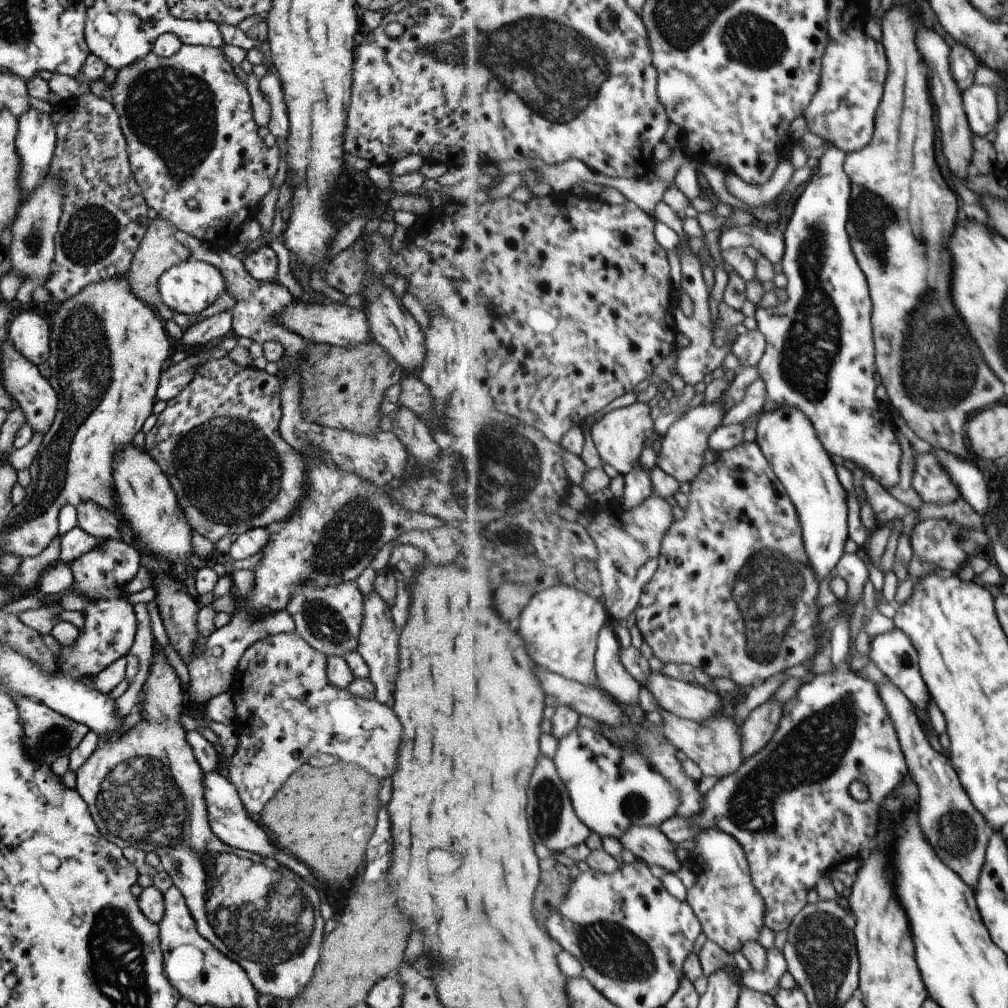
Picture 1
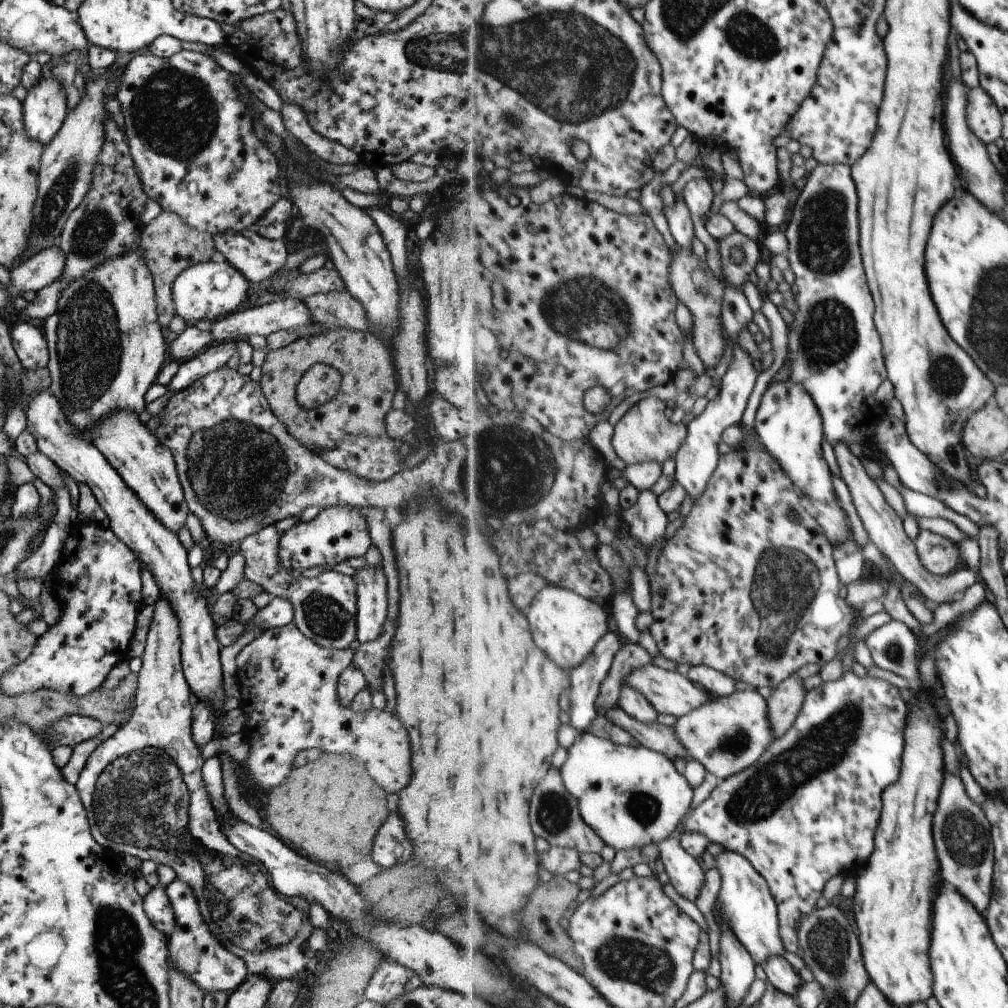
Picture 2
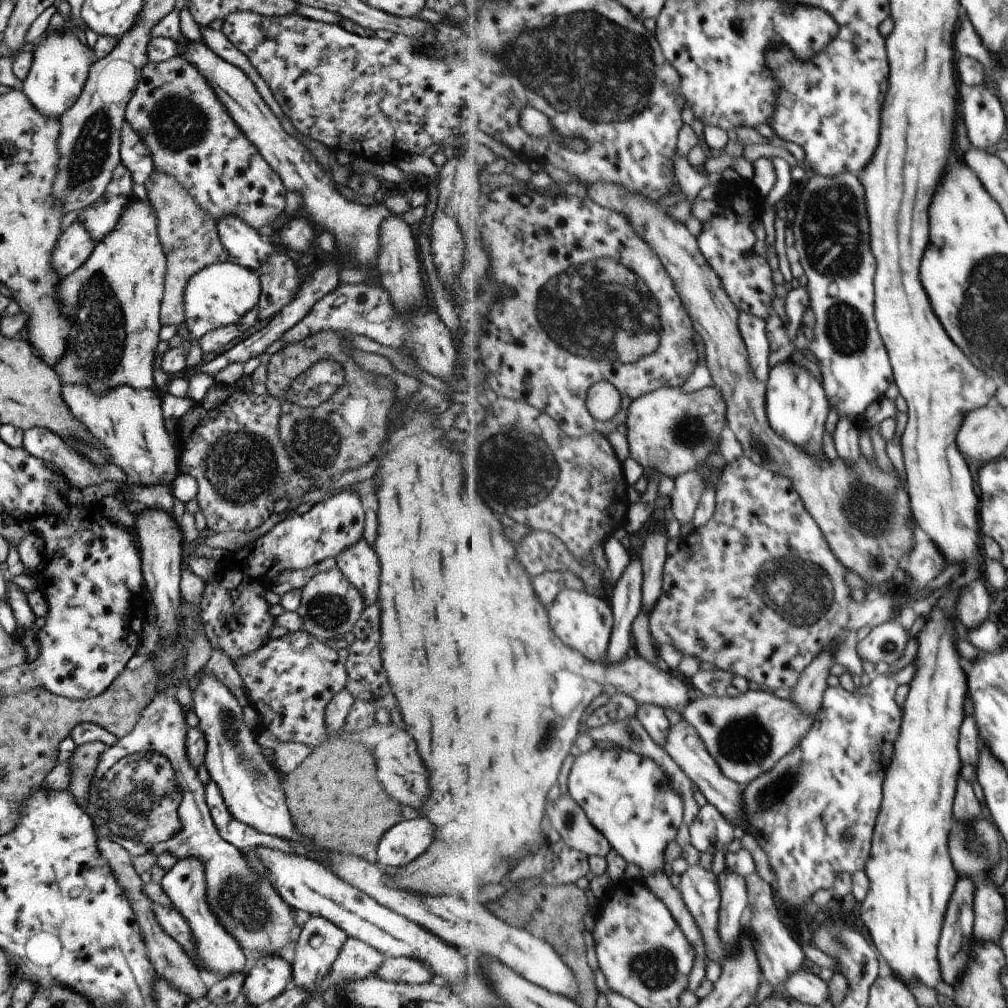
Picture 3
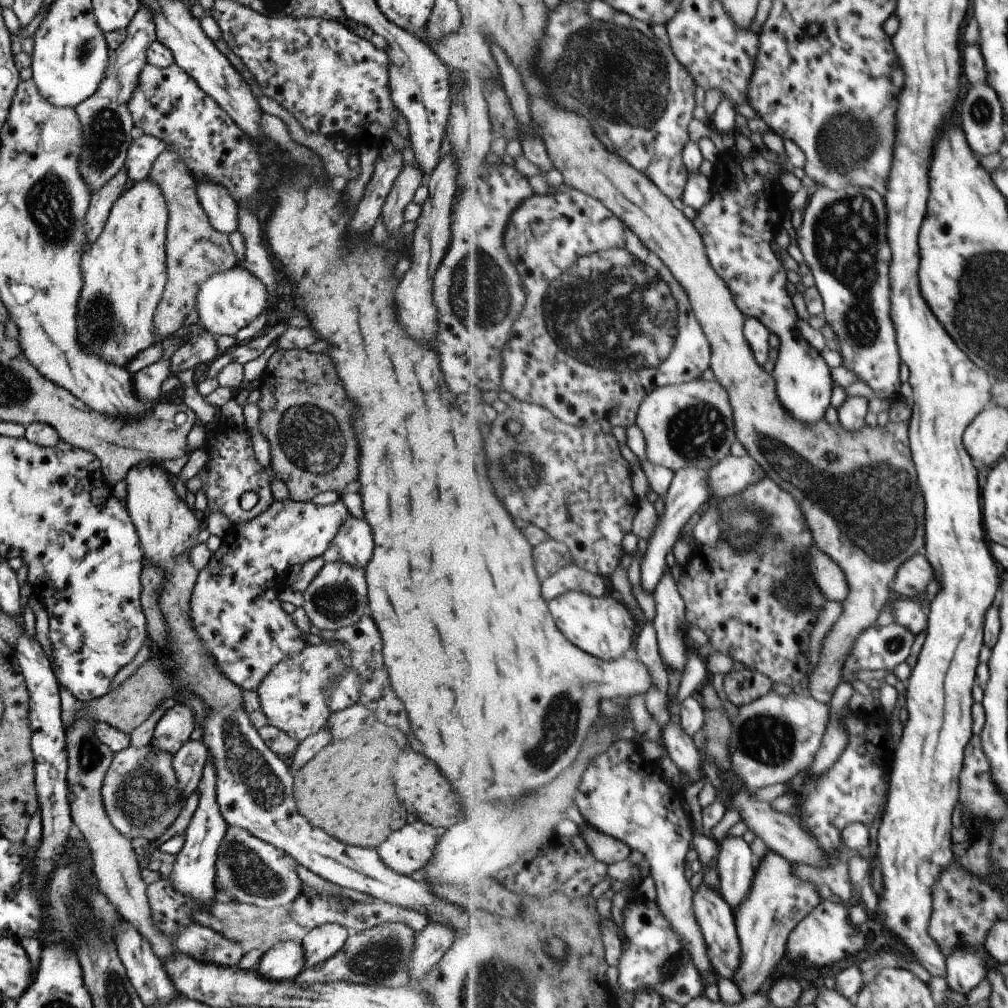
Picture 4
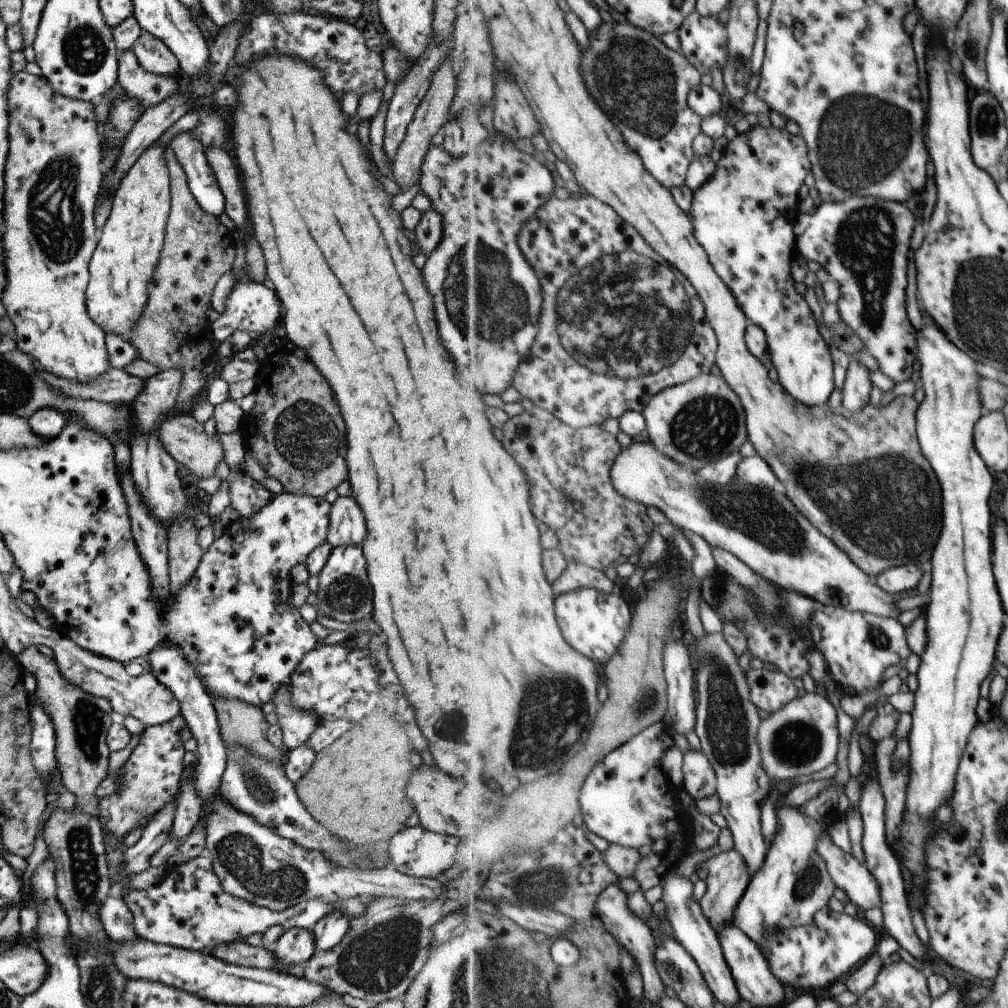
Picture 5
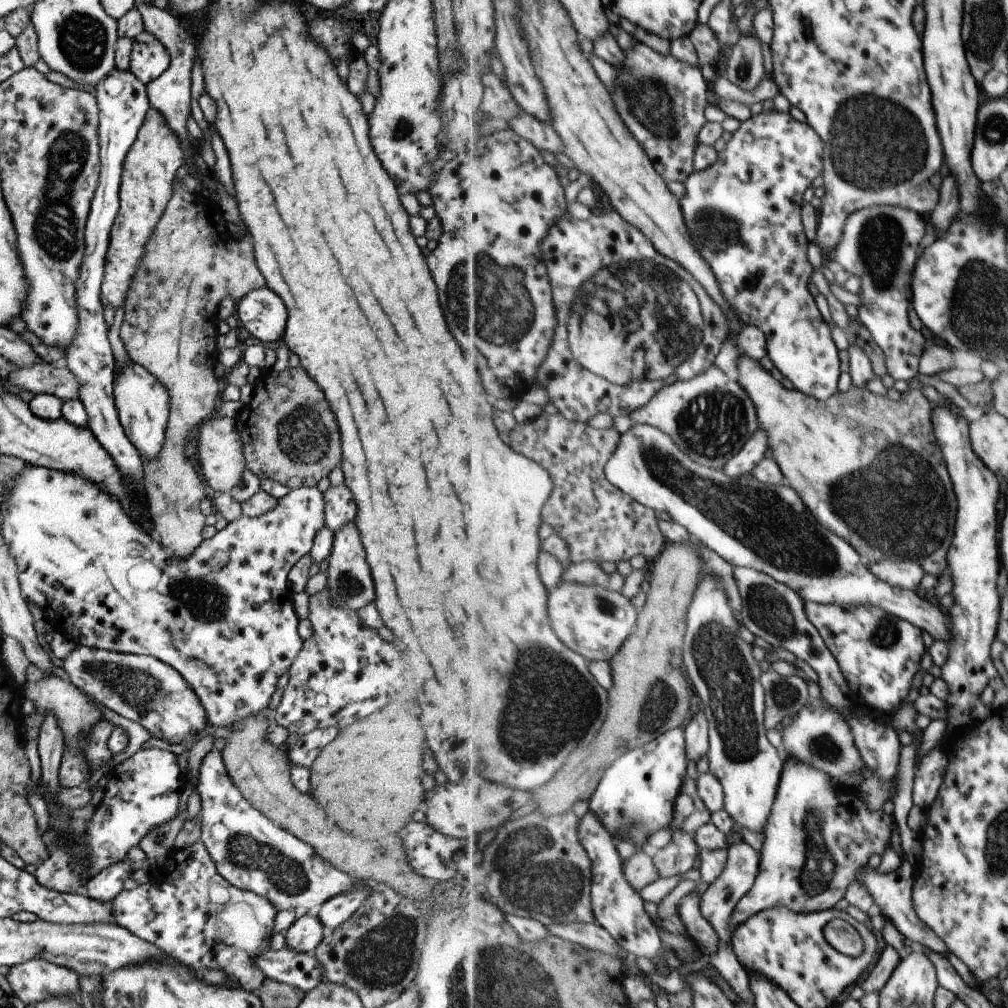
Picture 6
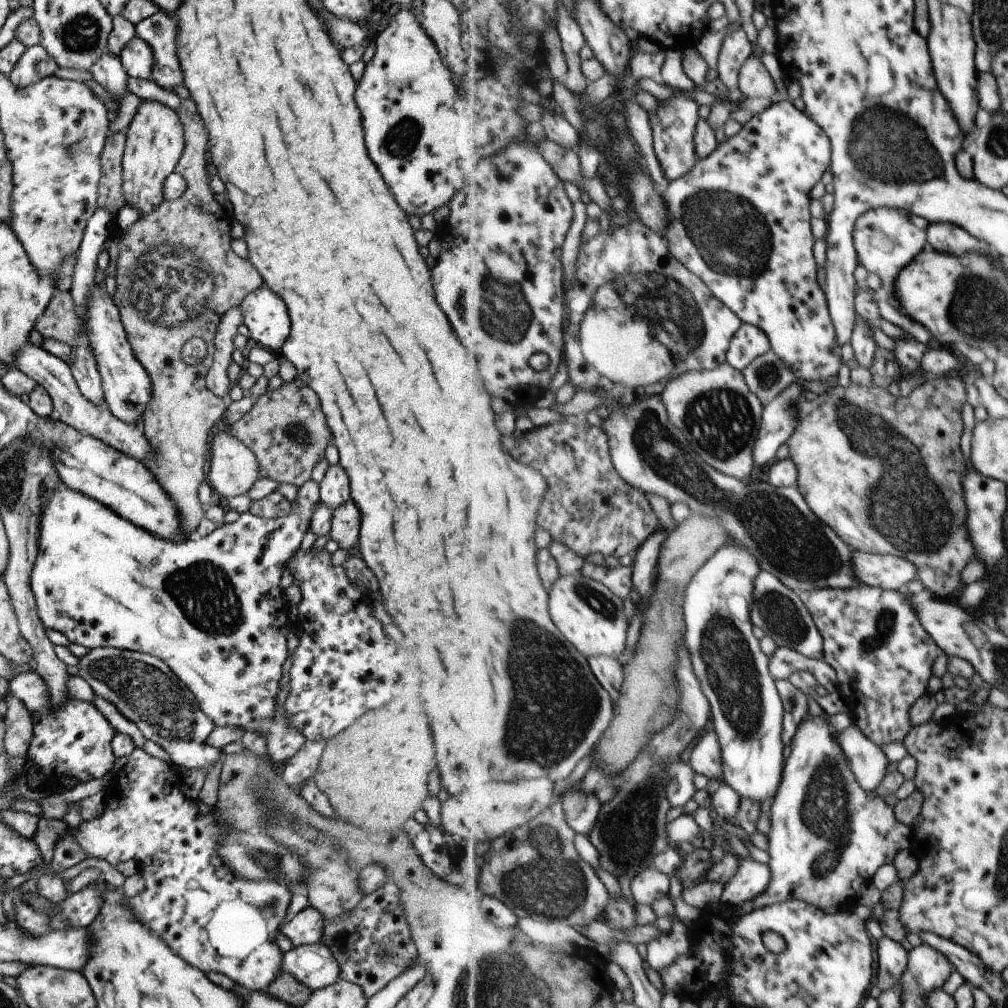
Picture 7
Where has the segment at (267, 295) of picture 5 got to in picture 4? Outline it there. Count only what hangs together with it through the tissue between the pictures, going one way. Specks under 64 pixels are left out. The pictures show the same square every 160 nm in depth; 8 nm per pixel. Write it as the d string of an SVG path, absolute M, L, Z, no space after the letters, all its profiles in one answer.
M242 265L231 266L228 270L211 274L205 278L195 292L197 322L208 334L234 336L267 308L267 292L263 284Z

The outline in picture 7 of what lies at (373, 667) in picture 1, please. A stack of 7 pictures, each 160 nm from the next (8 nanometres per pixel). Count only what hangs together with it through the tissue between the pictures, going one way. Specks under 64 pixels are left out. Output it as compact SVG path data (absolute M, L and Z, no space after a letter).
M339 464L328 466L325 476L318 484L319 501L323 502L331 512L350 499L350 489L345 472Z

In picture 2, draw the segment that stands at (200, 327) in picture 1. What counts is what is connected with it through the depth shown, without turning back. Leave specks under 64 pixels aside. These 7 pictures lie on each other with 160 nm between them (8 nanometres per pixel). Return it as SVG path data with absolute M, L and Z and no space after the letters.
M188 325L181 334L170 342L169 354L178 363L186 361L210 346L211 340L209 331L201 332L192 325Z

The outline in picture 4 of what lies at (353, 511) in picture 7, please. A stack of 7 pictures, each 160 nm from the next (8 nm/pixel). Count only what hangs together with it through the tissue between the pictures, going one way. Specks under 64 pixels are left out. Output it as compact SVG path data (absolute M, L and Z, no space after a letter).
M339 560L324 563L301 595L303 600L301 608L303 608L305 616L309 618L310 624L319 630L335 631L345 628L355 624L364 613L367 613L364 570L353 568Z

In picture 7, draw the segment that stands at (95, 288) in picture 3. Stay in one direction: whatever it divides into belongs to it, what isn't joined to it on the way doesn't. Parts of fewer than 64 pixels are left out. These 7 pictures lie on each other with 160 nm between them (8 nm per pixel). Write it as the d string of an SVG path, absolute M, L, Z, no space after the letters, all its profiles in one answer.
M141 100L136 114L124 131L125 141L122 151L121 203L139 210L140 216L151 213L162 200L163 180L173 173L181 157L184 139L177 113L158 101Z

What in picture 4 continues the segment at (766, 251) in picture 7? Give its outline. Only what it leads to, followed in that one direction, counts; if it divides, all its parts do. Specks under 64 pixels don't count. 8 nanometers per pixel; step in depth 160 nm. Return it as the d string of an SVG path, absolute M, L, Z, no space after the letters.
M766 147L755 149L749 156L739 156L735 149L719 154L714 162L714 172L710 177L711 182L711 201L705 204L703 210L699 211L694 218L694 226L702 234L706 252L710 258L713 269L726 281L734 299L737 301L739 309L746 317L757 318L767 326L770 332L776 335L780 342L780 348L774 356L774 371L772 376L775 378L777 386L777 396L779 402L787 408L787 412L805 424L817 424L823 420L827 414L827 408L831 406L831 394L836 383L831 378L831 368L825 362L825 358L805 340L805 336L799 330L799 316L793 304L791 294L787 292L787 268L775 254L771 240L775 238L777 224L783 224L784 211L788 209L787 201L790 196L781 188L781 174L787 171L788 159L771 152Z

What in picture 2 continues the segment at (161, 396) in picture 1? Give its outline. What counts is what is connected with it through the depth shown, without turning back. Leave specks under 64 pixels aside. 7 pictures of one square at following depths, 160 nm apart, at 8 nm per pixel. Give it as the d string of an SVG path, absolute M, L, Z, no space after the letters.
M235 341L211 343L198 355L178 363L177 371L167 384L168 390L187 388L202 376L225 365L235 352Z

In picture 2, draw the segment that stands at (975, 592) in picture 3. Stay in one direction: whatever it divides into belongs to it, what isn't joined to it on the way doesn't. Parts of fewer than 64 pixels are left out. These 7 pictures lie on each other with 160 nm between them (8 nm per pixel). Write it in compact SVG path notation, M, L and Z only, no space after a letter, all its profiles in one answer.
M837 443L833 446L833 449L841 469L842 478L849 488L854 506L869 538L887 556L900 575L915 585L925 598L933 601L936 605L951 604L957 598L957 594L963 594L973 584L981 583L979 573L976 573L967 566L957 568L953 573L949 573L948 575L936 575L929 572L928 568L923 566L922 560L918 555L916 541L911 540L907 536L907 532L903 531L903 519L899 518L899 514L889 506L889 502L885 500L885 496L879 490L879 486L867 474L865 465L849 464L851 460L861 462L861 458L851 452L849 443Z

